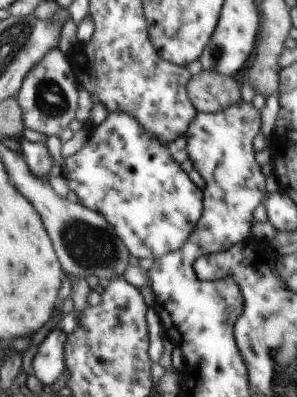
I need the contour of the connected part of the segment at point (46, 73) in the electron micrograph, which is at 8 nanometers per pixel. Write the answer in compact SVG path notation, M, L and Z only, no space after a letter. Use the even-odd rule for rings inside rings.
M54 48L48 52L24 80L22 89L17 95L18 102L23 111L23 122L26 129L37 131L46 136L59 136L63 130L70 126L72 120L77 119L79 110L79 79L70 58Z

